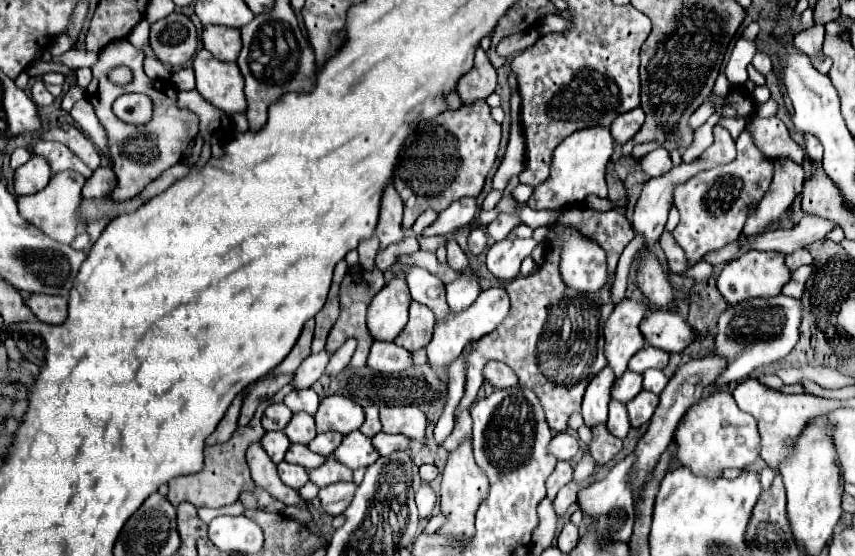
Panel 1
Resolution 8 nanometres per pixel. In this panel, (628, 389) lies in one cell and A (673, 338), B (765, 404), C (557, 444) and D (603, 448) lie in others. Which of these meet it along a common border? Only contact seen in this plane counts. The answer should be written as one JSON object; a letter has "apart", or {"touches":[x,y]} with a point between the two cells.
{"A":"apart","B":"apart","C":"apart","D":"apart"}

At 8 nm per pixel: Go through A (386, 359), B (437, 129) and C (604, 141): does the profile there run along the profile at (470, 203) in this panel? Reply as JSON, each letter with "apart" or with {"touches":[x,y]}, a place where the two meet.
{"A":"apart","B":{"touches":[456,200]},"C":"apart"}

